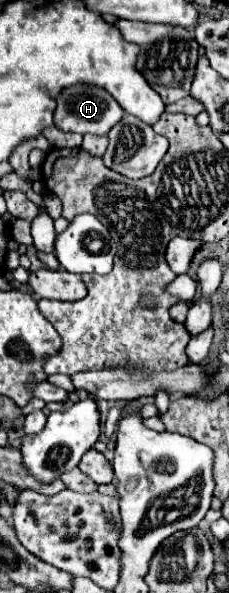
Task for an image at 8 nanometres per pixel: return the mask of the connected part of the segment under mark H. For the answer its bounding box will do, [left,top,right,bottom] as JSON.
[54,84,124,136]

